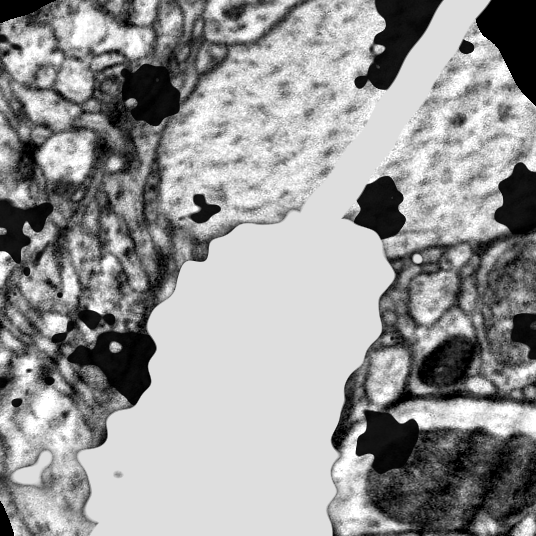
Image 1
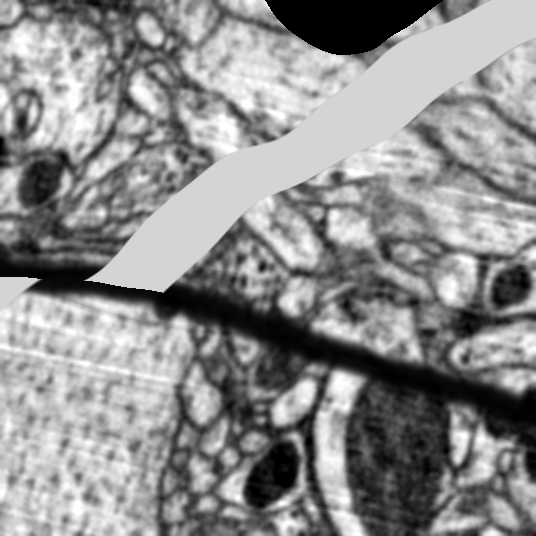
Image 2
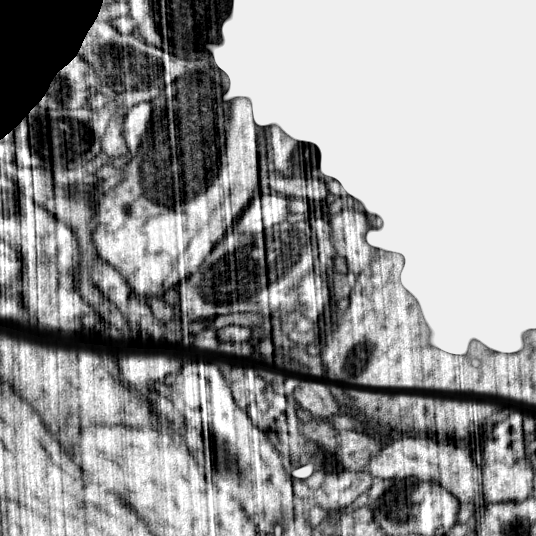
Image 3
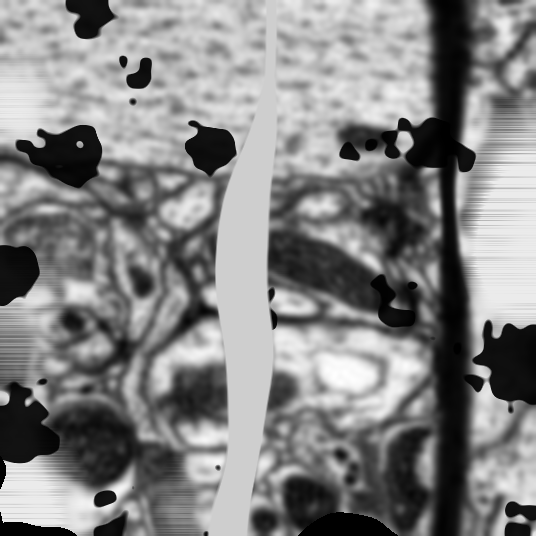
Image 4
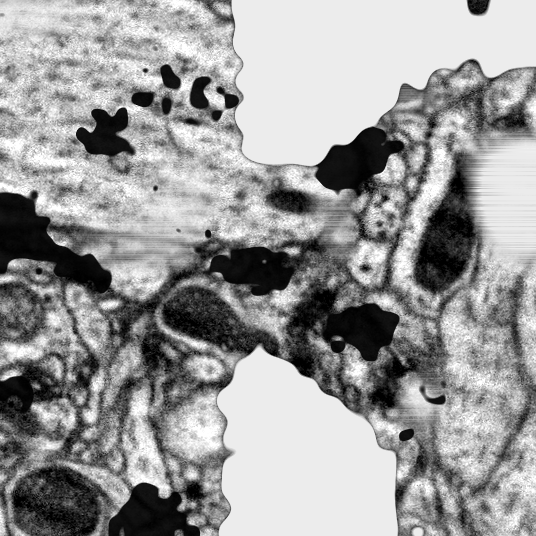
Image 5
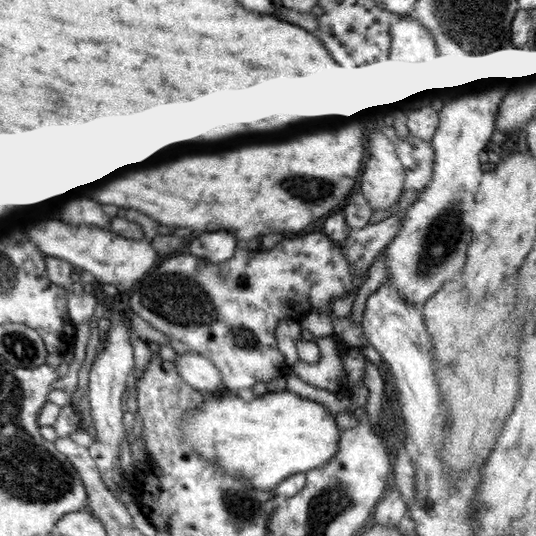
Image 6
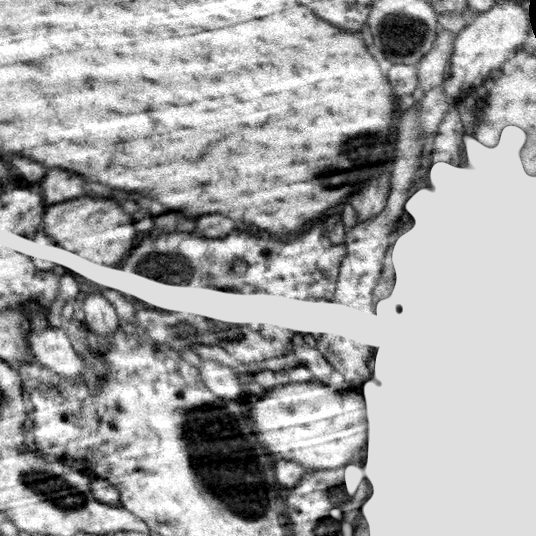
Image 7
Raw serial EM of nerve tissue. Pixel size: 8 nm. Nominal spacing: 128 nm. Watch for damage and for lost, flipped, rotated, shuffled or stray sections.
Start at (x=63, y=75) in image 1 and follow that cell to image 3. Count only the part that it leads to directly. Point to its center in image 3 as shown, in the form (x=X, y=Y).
(x=506, y=474)

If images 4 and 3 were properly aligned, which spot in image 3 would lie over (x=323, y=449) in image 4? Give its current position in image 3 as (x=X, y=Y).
(x=97, y=185)

